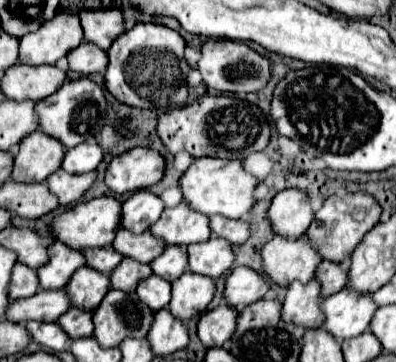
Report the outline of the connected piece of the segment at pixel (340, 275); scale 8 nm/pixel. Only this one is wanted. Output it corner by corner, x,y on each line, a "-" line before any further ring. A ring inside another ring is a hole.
321,261
317,271
315,271
315,279
321,283
321,299
341,291
347,285
347,271
331,261

